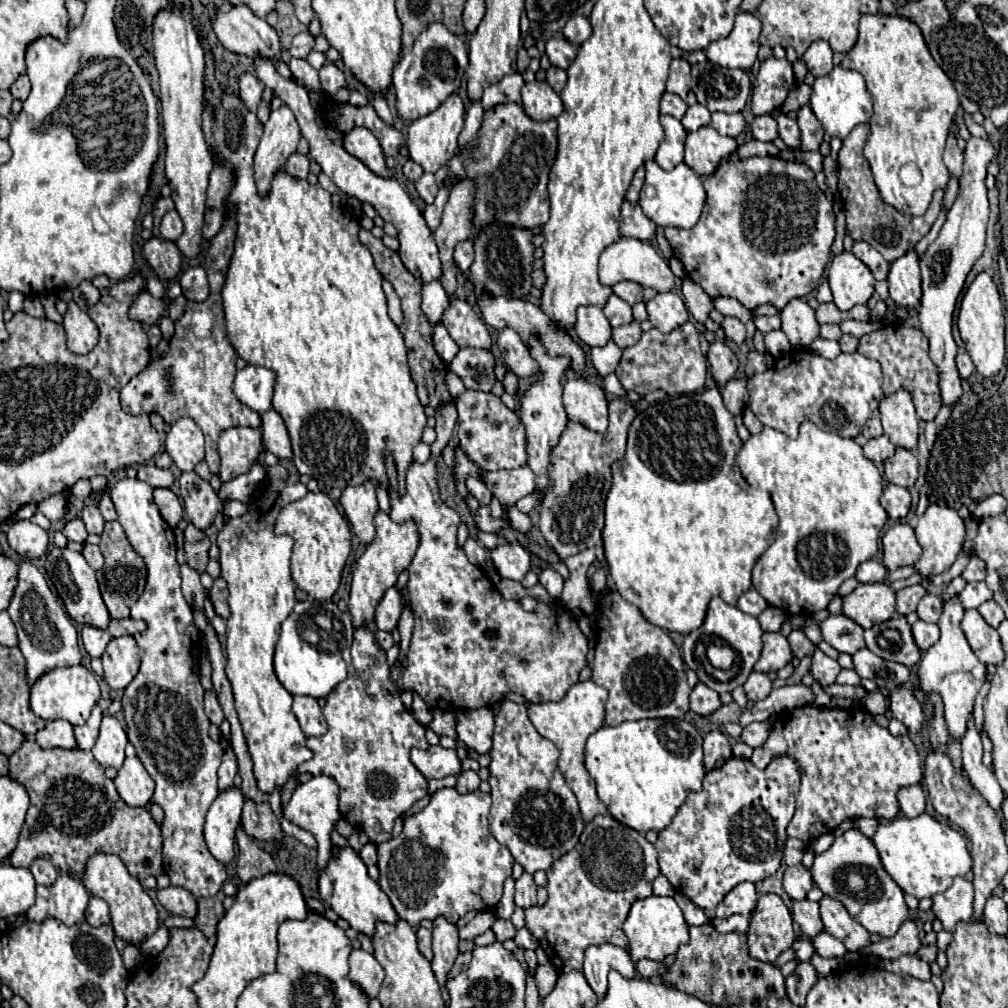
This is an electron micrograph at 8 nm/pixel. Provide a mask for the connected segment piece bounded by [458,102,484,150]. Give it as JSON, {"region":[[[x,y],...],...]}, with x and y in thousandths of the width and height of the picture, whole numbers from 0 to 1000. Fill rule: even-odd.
{"region":[[[468,101],[466,107],[464,107],[464,111],[462,111],[460,129],[456,131],[456,137],[454,137],[454,141],[456,141],[456,147],[454,147],[454,149],[458,149],[458,147],[472,135],[474,127],[476,127],[476,123],[478,123],[478,113],[480,113],[478,103],[476,103],[476,101]]]}

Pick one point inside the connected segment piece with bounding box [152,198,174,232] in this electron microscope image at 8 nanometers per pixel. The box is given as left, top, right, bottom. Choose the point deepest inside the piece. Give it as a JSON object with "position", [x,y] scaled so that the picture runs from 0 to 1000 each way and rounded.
{"position":[162,203]}

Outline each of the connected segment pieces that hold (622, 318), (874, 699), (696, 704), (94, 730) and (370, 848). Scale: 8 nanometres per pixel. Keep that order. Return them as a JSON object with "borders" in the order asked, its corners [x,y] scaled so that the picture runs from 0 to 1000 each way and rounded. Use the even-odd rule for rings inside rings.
{"borders":[[[[607,292],[605,296],[603,296],[603,300],[601,300],[601,304],[599,304],[599,312],[601,312],[601,315],[605,317],[605,321],[611,325],[611,323],[617,323],[617,321],[623,321],[623,319],[627,319],[629,315],[627,315],[627,306],[625,306],[625,302],[621,302],[615,294],[611,294],[611,292]]],[[[861,687],[854,693],[854,697],[866,709],[877,708],[880,704],[879,691],[874,687]]],[[[696,677],[690,679],[690,683],[685,688],[685,704],[687,706],[690,706],[692,710],[704,710],[714,700],[716,700],[716,696],[708,685],[698,681]]],[[[95,698],[91,702],[91,708],[87,712],[85,718],[81,720],[75,720],[73,722],[73,728],[75,728],[75,736],[77,736],[77,742],[81,744],[89,744],[97,732],[97,722],[99,722],[99,716],[101,716],[101,702]]],[[[365,835],[355,847],[359,849],[359,855],[363,859],[371,859],[375,855],[375,843],[373,843],[373,837],[371,835]]]]}

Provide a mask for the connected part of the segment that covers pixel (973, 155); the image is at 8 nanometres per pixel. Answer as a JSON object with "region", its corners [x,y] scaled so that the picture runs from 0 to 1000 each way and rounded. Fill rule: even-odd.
{"region":[[[962,137],[956,149],[956,171],[952,175],[950,194],[940,210],[940,218],[935,224],[931,236],[921,244],[913,256],[915,266],[915,298],[913,298],[913,325],[923,337],[923,355],[933,367],[933,387],[935,399],[946,401],[954,393],[952,373],[948,367],[946,353],[950,343],[944,335],[944,312],[948,298],[956,286],[958,274],[964,268],[966,260],[976,250],[978,222],[980,222],[980,196],[978,196],[978,167],[986,157],[986,145],[978,137]]]}

